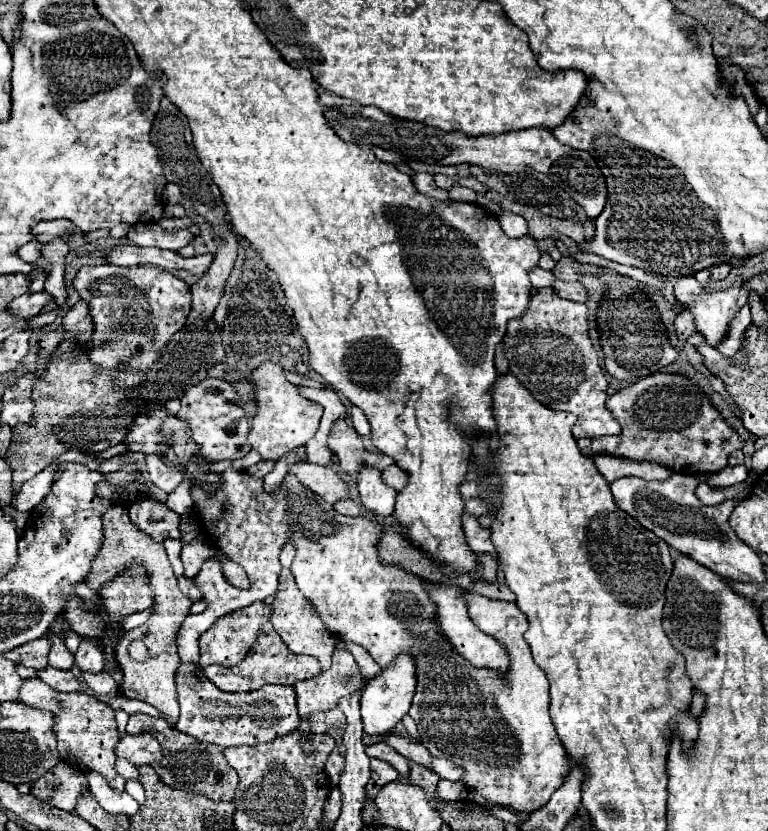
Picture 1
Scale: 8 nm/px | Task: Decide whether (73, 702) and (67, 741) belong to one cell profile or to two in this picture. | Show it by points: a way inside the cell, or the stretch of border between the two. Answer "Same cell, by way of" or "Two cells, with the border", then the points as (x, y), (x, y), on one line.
Same cell, by way of (64, 734)

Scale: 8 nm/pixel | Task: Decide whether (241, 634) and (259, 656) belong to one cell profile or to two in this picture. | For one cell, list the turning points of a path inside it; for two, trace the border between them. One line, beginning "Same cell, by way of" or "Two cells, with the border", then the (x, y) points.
Two cells, with the border (202, 668), (215, 664), (222, 667), (235, 667), (244, 662), (248, 651), (251, 651), (252, 647), (256, 644), (262, 625), (270, 622)

